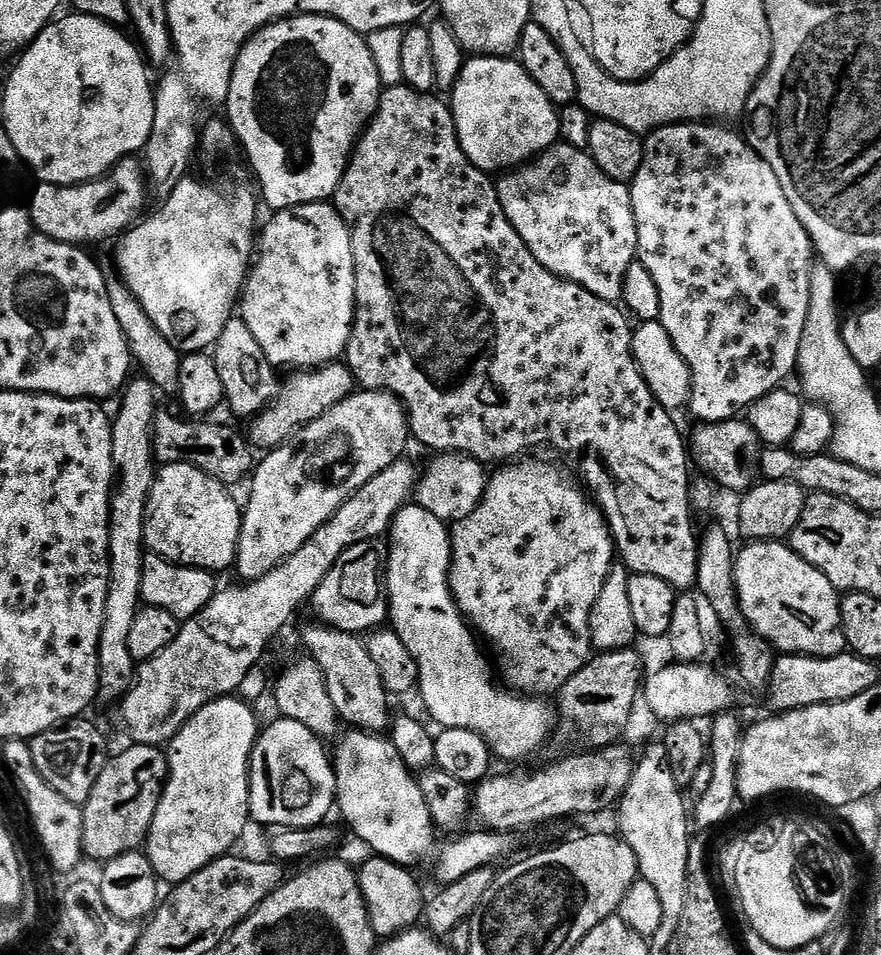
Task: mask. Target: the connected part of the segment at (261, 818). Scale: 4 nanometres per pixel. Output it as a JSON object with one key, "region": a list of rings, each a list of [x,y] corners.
{"region":[[[276,718],[269,728],[265,727],[256,738],[252,751],[252,769],[248,772],[250,786],[250,816],[260,824],[276,824],[277,829],[310,828],[325,823],[328,811],[336,802],[336,770],[330,752],[324,748],[319,736],[315,736],[302,722]]]}

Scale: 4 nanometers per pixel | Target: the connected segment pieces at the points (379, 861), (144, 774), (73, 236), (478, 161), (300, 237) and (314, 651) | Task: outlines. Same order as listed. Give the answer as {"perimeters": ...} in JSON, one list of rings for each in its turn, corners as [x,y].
{"perimeters":[[[[372,854],[369,857],[364,865],[359,865],[358,875],[374,934],[377,938],[391,938],[415,929],[424,915],[426,892],[420,889],[419,882],[408,873],[411,871],[405,865],[387,860],[385,856]]],[[[129,743],[125,752],[111,757],[90,798],[82,806],[84,855],[90,861],[107,862],[127,852],[135,852],[148,839],[164,783],[168,780],[168,758],[163,747],[155,744]]],[[[136,158],[120,160],[97,180],[84,184],[40,182],[35,186],[32,201],[26,204],[33,226],[46,238],[77,246],[89,246],[127,232],[145,215],[144,203],[150,197],[150,181],[143,163]]],[[[472,56],[465,59],[464,69],[450,89],[450,107],[456,123],[456,133],[468,161],[489,174],[511,170],[533,156],[551,148],[560,140],[560,114],[557,105],[542,94],[538,82],[515,59],[502,56]]],[[[321,202],[319,204],[299,204],[293,208],[281,208],[273,216],[276,217],[274,217],[265,228],[263,225],[262,231],[258,236],[258,255],[251,265],[244,291],[238,300],[239,319],[244,320],[246,326],[250,326],[250,334],[254,334],[254,339],[258,341],[258,346],[262,346],[262,354],[266,354],[268,363],[275,366],[277,369],[311,370],[321,364],[339,361],[348,351],[348,343],[350,342],[350,334],[352,333],[352,323],[354,322],[354,314],[356,313],[354,254],[352,253],[352,239],[348,233],[346,222],[336,212],[335,207],[328,202]]],[[[323,622],[308,624],[304,628],[307,655],[318,662],[326,678],[326,690],[334,701],[334,710],[345,725],[356,730],[384,734],[390,728],[388,701],[390,695],[383,684],[378,665],[370,658],[365,641],[357,633],[344,632]]]]}

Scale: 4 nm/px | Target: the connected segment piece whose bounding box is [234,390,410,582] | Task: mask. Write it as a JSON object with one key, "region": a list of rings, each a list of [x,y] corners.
{"region":[[[367,390],[353,391],[342,402],[338,402],[330,410],[323,412],[318,418],[314,418],[309,424],[302,424],[283,444],[271,449],[267,453],[268,456],[264,461],[255,465],[254,471],[251,473],[252,493],[248,496],[248,505],[245,503],[242,508],[242,519],[240,522],[240,541],[236,547],[236,562],[234,572],[240,575],[241,581],[257,580],[260,576],[265,576],[270,570],[274,570],[284,561],[287,556],[292,556],[298,551],[307,540],[320,529],[327,520],[339,510],[341,505],[347,502],[356,491],[362,486],[366,486],[366,482],[370,482],[370,478],[374,478],[374,474],[382,474],[382,470],[386,470],[386,466],[390,466],[394,461],[401,459],[405,455],[404,447],[410,444],[410,433],[408,430],[408,414],[404,410],[397,396],[391,392],[370,392]]]}

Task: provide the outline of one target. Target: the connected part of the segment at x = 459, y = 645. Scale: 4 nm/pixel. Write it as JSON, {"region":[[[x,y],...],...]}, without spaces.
{"region":[[[409,502],[396,511],[390,529],[391,536],[392,549],[386,552],[386,567],[382,572],[382,584],[386,589],[388,602],[388,620],[392,631],[396,632],[403,645],[417,660],[418,693],[424,699],[425,710],[440,723],[441,729],[465,728],[477,732],[488,743],[493,757],[524,760],[527,756],[534,755],[547,742],[548,735],[552,732],[553,705],[551,708],[547,699],[529,698],[501,686],[494,675],[493,661],[491,664],[480,653],[481,641],[464,619],[463,612],[452,596],[452,587],[448,584],[448,571],[452,568],[449,525],[434,518],[434,514],[430,514],[430,510],[426,510],[421,504]]]}

